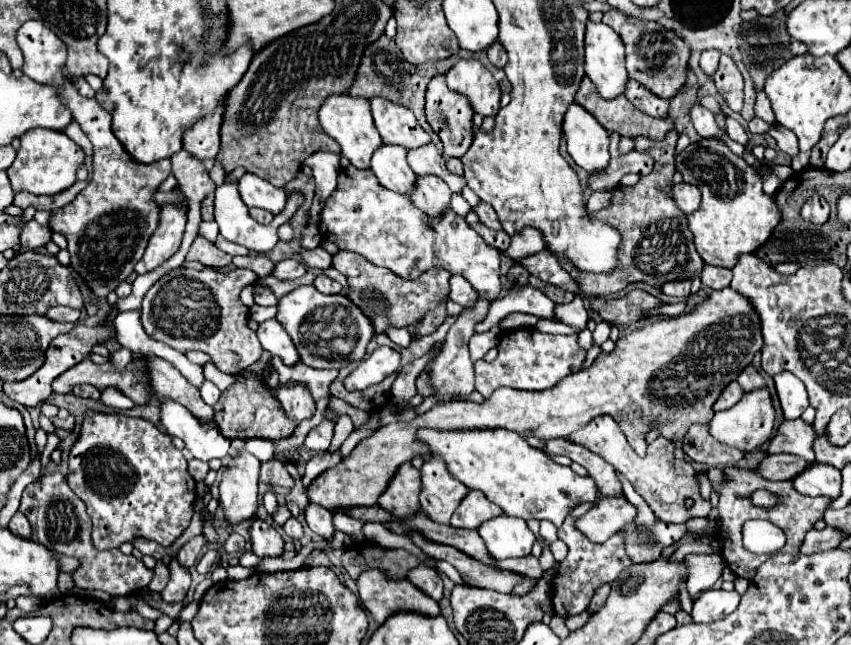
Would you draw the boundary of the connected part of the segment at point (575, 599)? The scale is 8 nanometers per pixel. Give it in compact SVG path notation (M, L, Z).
M597 501L593 503L581 503L577 505L569 517L565 519L563 527L559 529L559 539L567 543L569 553L565 557L565 561L561 563L559 573L555 575L553 583L551 583L551 601L553 601L553 611L555 615L563 617L563 607L567 609L569 615L577 615L581 611L587 609L593 593L597 587L605 585L605 583L613 583L619 577L619 571L627 569L631 565L631 559L625 551L625 535L623 533L615 533L613 537L609 537L605 543L593 543L589 541L589 537L585 537L577 527L575 521L579 519L579 515L583 515L583 511L589 511L591 507L595 507Z

